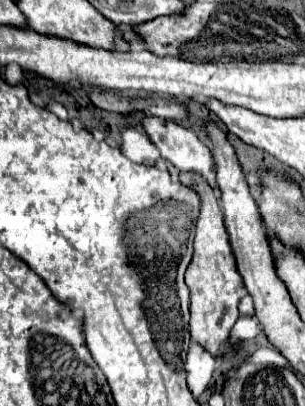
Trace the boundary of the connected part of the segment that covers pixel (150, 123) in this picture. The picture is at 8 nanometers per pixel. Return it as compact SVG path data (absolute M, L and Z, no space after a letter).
M152 114L144 116L142 128L160 150L162 158L170 160L178 170L194 170L202 174L212 188L216 188L208 146L204 146L192 130L174 120L164 120Z

